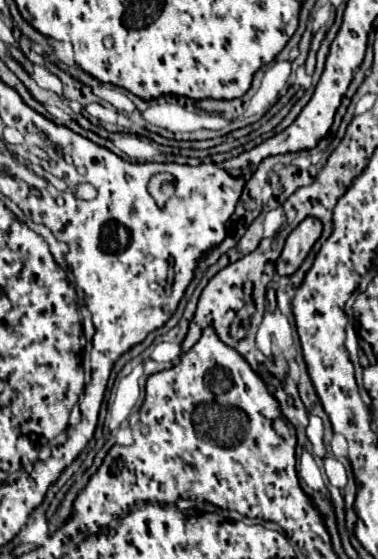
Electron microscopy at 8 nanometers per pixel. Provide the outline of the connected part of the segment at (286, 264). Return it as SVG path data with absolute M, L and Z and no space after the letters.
M316 218L302 220L286 238L286 244L282 248L280 258L276 260L276 272L280 276L288 276L298 270L298 266L308 256L310 248L322 234L322 222Z

